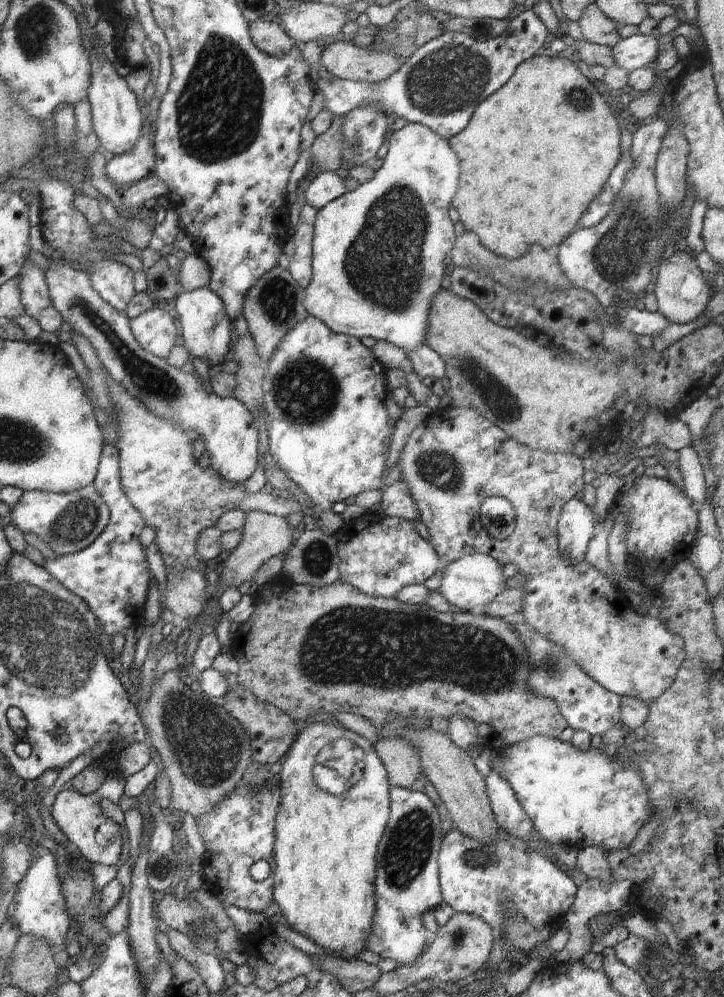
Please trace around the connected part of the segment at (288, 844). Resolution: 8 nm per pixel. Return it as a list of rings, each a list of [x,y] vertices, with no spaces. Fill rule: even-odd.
[[[333,721],[306,726],[303,732],[298,733],[285,756],[280,770],[280,806],[276,810],[273,900],[278,904],[290,928],[300,932],[317,946],[332,952],[335,957],[353,957],[358,960],[358,954],[366,950],[364,942],[374,920],[376,855],[388,824],[390,810],[391,784],[387,772],[373,743]],[[336,739],[348,739],[358,748],[362,748],[365,754],[365,769],[364,778],[358,784],[344,794],[332,796],[316,786],[313,768],[316,755],[326,744]]]

